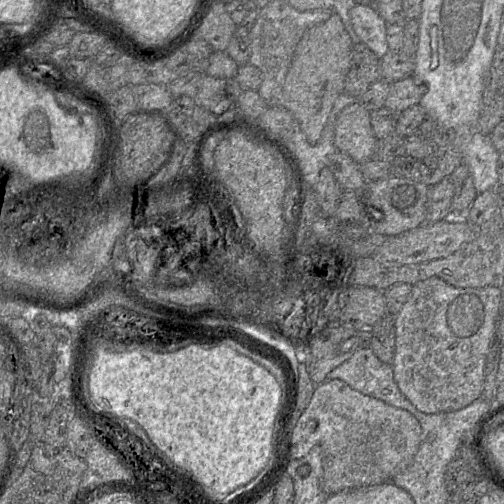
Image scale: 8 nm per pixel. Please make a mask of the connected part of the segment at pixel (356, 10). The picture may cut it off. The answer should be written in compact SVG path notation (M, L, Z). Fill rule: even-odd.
M355 4L350 10L353 29L362 42L364 42L379 58L388 51L386 39L386 21L379 15L374 6Z

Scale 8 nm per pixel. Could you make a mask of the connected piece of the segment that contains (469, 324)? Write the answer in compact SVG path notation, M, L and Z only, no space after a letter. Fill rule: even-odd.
M432 276L412 285L411 293L394 317L395 351L392 360L394 380L401 393L426 414L451 412L467 407L481 396L484 366L496 337L501 315L502 288L457 288Z

